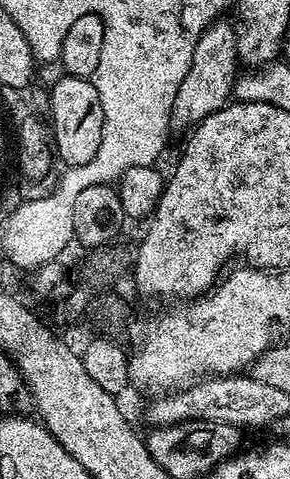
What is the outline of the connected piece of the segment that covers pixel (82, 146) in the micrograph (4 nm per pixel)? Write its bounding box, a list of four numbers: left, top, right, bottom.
[48,75,104,168]

